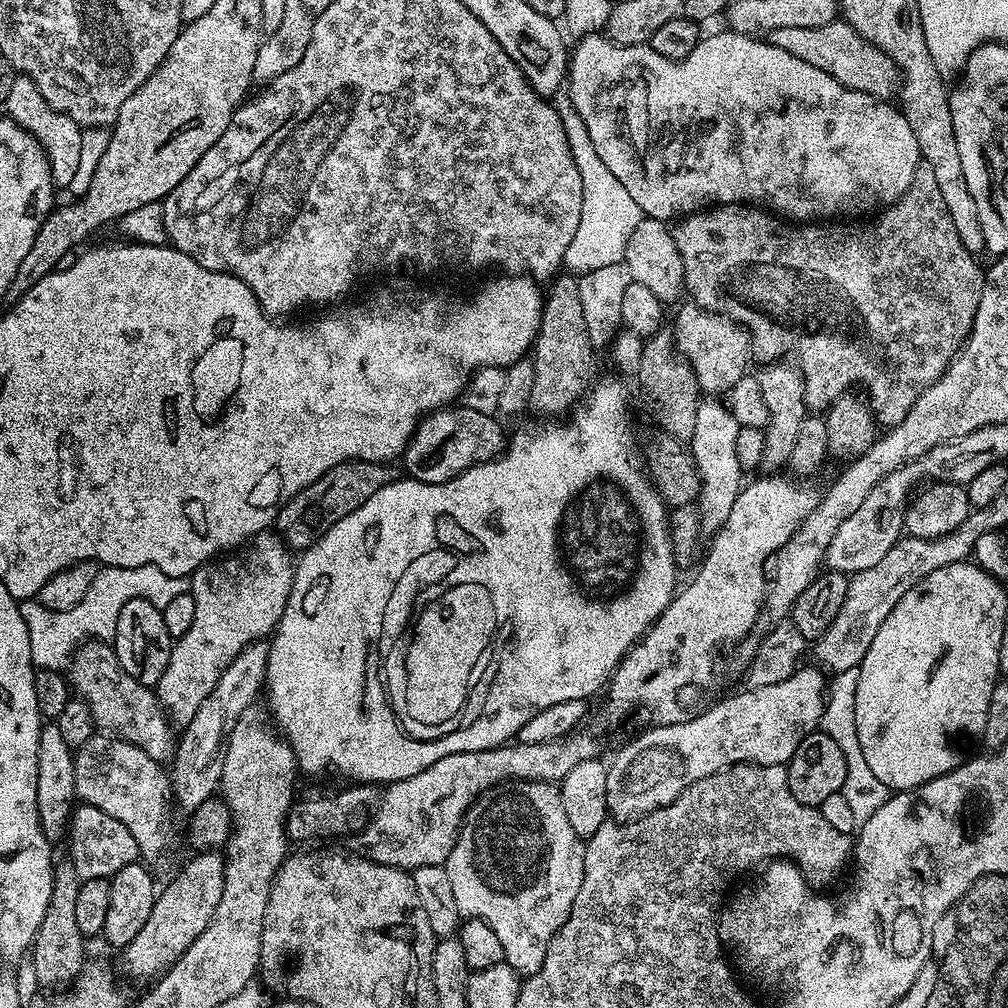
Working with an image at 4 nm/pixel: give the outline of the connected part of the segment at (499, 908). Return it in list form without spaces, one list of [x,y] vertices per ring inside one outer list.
[[[513,780],[495,784],[490,791],[477,796],[475,802],[468,807],[467,814],[464,815],[456,845],[446,865],[450,874],[450,886],[454,889],[454,902],[458,902],[461,917],[482,919],[488,923],[490,930],[494,930],[494,934],[498,934],[498,942],[502,942],[505,961],[515,972],[520,973],[521,977],[533,976],[540,969],[546,958],[546,950],[550,946],[550,938],[554,938],[556,931],[564,925],[574,906],[574,898],[578,898],[578,886],[582,886],[584,877],[584,846],[585,841],[578,834],[574,834],[573,827],[566,819],[566,809],[562,807],[560,789],[556,784],[533,780]]]

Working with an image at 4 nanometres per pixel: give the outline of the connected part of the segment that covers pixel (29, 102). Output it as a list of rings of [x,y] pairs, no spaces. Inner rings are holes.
[[[17,75],[10,86],[10,94],[6,94],[2,101],[2,108],[14,123],[26,129],[39,142],[44,153],[48,155],[53,185],[57,189],[67,190],[77,171],[78,156],[81,153],[83,131],[80,125],[75,124],[66,114],[54,110],[50,102],[42,98],[38,86],[29,76]]]

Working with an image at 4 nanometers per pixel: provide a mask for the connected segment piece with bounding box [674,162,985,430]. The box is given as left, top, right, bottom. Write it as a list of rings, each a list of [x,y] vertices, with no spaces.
[[[921,162],[916,168],[914,178],[902,194],[892,204],[887,205],[875,217],[873,224],[864,222],[785,222],[777,218],[771,211],[761,210],[756,206],[743,204],[722,204],[709,206],[690,216],[685,216],[675,225],[674,235],[678,254],[682,254],[684,267],[684,288],[690,295],[691,303],[704,308],[708,312],[718,312],[743,324],[750,337],[750,352],[760,362],[776,362],[787,352],[796,355],[795,367],[800,369],[804,376],[804,403],[812,410],[827,410],[838,397],[851,393],[855,384],[865,384],[868,387],[867,403],[876,417],[877,425],[891,429],[901,424],[910,414],[914,402],[927,388],[950,366],[950,362],[960,353],[972,332],[974,318],[978,314],[978,302],[982,298],[985,269],[980,268],[977,257],[962,244],[958,238],[958,230],[954,230],[954,218],[950,218],[950,210],[946,210],[946,202],[942,202],[942,193],[938,190],[938,182],[934,178],[934,170]]]

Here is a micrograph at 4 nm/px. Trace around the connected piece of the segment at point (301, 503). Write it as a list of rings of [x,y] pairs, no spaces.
[[[350,460],[347,464],[334,466],[318,482],[314,482],[305,492],[299,492],[294,499],[286,502],[274,521],[274,528],[285,544],[292,550],[303,550],[316,544],[330,526],[334,526],[346,514],[350,514],[370,494],[378,494],[378,490],[387,484],[393,484],[398,479],[398,472],[392,469],[388,462],[373,462],[371,460]]]

